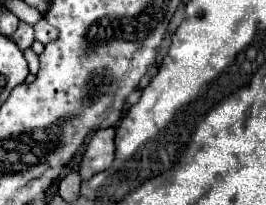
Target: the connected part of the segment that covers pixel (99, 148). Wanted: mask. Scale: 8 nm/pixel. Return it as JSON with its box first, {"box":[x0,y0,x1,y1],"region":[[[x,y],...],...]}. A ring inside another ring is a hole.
{"box":[78,128,114,180],"region":[[[114,128],[96,130],[86,146],[78,172],[82,180],[86,180],[92,174],[110,168],[112,160],[114,160]]]}

